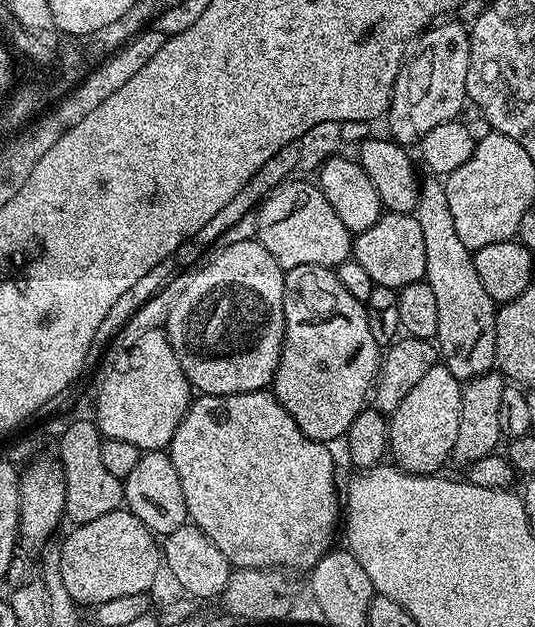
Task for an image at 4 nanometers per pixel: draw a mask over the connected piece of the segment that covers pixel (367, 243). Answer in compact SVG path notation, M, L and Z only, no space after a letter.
M385 213L380 220L361 235L355 236L352 255L370 273L373 284L378 287L402 288L424 279L426 273L426 245L422 241L422 228L415 214Z

